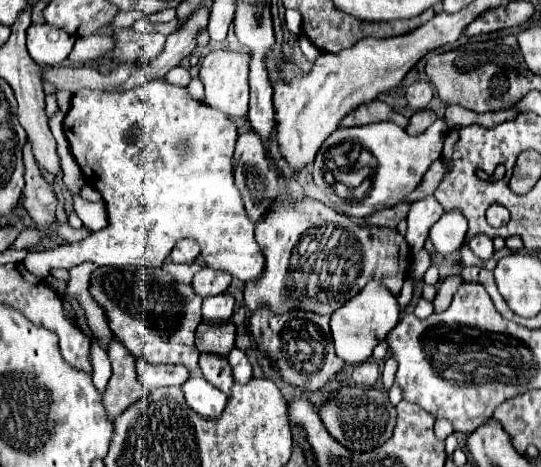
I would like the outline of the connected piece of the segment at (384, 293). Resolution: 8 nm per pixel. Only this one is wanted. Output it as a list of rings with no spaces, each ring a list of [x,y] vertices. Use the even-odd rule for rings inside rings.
[[[370,281],[354,299],[350,299],[338,311],[334,311],[330,319],[336,355],[348,365],[364,363],[366,359],[372,357],[374,347],[380,341],[384,341],[386,335],[396,327],[398,319],[400,319],[400,313],[398,313],[396,297],[386,287],[382,287],[382,283]]]

